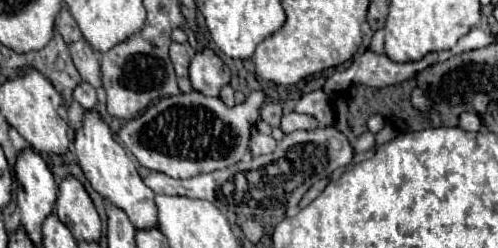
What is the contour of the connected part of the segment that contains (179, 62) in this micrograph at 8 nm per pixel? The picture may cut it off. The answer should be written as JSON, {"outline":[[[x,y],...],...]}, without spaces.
{"outline":[[[180,43],[170,45],[170,59],[174,63],[176,77],[178,77],[178,87],[180,87],[182,93],[192,91],[192,85],[190,85],[190,79],[188,79],[188,67],[190,67],[192,55],[194,53],[188,49],[188,45],[180,45]]]}

